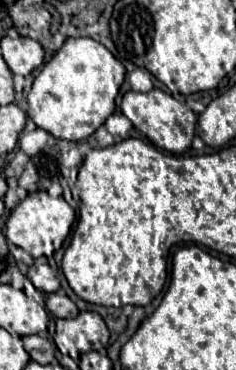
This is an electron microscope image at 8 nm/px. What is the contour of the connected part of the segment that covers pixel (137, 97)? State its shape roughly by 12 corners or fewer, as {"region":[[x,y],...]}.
{"region":[[161,89],[127,91],[121,111],[159,149],[191,147],[197,115]]}

